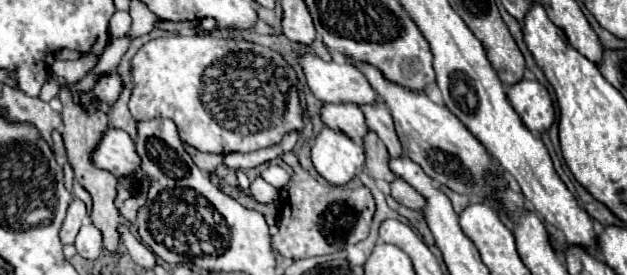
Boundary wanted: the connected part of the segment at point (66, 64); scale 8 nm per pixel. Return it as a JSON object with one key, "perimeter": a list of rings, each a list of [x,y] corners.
{"perimeter":[[[82,56],[80,60],[54,60],[52,64],[52,70],[54,74],[60,78],[60,80],[66,80],[66,82],[78,82],[82,76],[88,74],[88,70],[96,64],[96,56]]]}

